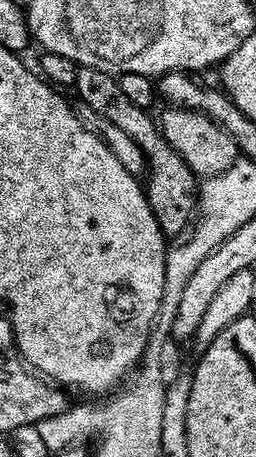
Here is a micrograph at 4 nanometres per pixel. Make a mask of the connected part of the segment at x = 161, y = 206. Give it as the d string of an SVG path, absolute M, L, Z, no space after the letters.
M94 67L77 68L74 92L77 93L75 96L79 101L94 107L94 111L98 111L102 119L110 119L114 127L126 131L126 135L130 135L130 139L134 139L134 143L138 143L138 147L142 147L142 151L148 156L146 174L148 202L165 238L176 239L187 234L196 216L198 178L194 171L190 171L190 167L186 167L182 155L178 155L174 147L166 143L166 139L160 134L157 122L151 117L153 114L147 109L136 106L122 91L119 80L113 74L98 71Z

